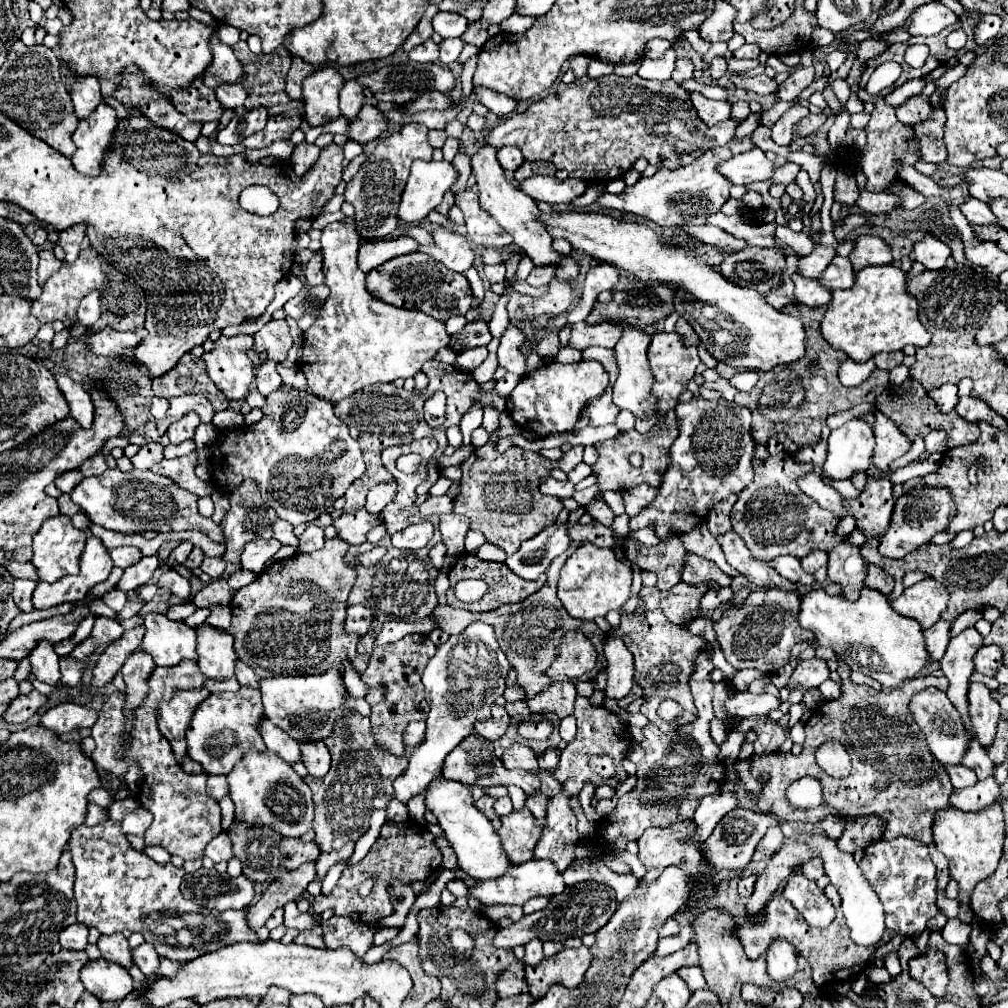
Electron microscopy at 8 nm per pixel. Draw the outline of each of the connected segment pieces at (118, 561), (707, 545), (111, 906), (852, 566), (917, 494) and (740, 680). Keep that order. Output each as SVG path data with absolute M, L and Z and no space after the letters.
M117 547L117 549L111 549L109 551L109 557L113 559L115 567L129 567L129 565L135 565L143 555L137 547Z
M701 523L701 525L695 527L693 531L689 531L687 535L679 535L679 539L681 539L681 543L685 545L687 551L697 553L697 555L701 555L701 557L705 557L705 559L715 561L715 565L721 567L723 573L727 573L727 575L731 575L731 577L737 577L737 571L725 561L725 555L723 555L723 551L721 551L717 539L711 535L707 523Z
M107 819L101 825L81 825L69 839L69 851L75 865L75 901L77 921L95 927L103 935L115 931L141 931L161 957L187 963L199 955L217 951L237 941L257 943L255 933L245 923L245 911L209 911L187 901L179 885L183 869L173 863L159 865L145 853L131 847L119 821Z
M847 539L829 551L827 577L843 587L843 593L849 599L859 597L859 589L865 585L863 579L867 575L867 563L863 561L859 547L851 545Z
M915 487L895 501L895 509L893 509L889 529L883 535L879 535L879 553L883 557L901 559L903 555L919 549L925 543L929 543L929 539L935 533L941 533L949 525L951 517L955 517L955 503L949 495L949 489Z
M743 669L743 671L739 671L735 677L733 677L733 685L735 685L735 689L737 691L745 691L749 685L751 685L751 681L755 681L755 679L761 679L761 677L765 677L763 673L759 673L757 669Z

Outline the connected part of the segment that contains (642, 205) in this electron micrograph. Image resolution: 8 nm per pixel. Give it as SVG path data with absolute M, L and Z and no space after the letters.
M733 137L727 145L723 147L713 147L705 151L701 157L697 157L693 163L677 169L659 169L653 177L641 177L635 187L625 187L623 193L611 195L605 193L597 199L601 207L607 209L617 209L617 211L629 211L639 217L651 219L661 227L681 227L681 225L703 225L709 215L717 213L721 205L725 205L729 197L731 185L723 175L719 175L717 165L731 159L737 153L749 151L755 145L751 143L751 137L737 139Z

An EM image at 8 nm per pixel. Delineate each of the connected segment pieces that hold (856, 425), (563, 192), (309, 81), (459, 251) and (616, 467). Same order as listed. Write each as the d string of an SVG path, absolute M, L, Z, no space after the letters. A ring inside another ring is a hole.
M855 417L843 427L833 429L827 445L823 473L833 479L849 479L855 471L869 469L875 449L875 433L867 421Z
M535 175L519 183L519 189L531 195L537 201L547 201L547 203L571 203L579 195L585 193L587 181L583 179L557 179L557 177L547 177L547 175Z
M323 67L313 71L303 81L303 103L305 119L311 125L323 125L341 115L339 111L339 91L345 79L335 67Z
M437 229L433 231L433 237L435 247L419 247L419 251L429 253L433 259L445 263L445 267L457 273L465 273L473 265L475 253L471 251L469 241L461 233Z
M675 411L667 413L667 419L663 425L653 427L649 433L637 433L633 431L625 431L619 433L613 439L607 441L599 441L595 443L595 449L599 453L597 463L593 465L593 473L597 475L597 485L601 491L613 489L613 491L629 491L641 483L647 483L651 487L659 487L659 483L663 481L663 475L671 463L669 457L669 447L671 443L679 437L679 421L675 419ZM631 453L641 453L643 455L643 465L637 469L629 463L629 455Z

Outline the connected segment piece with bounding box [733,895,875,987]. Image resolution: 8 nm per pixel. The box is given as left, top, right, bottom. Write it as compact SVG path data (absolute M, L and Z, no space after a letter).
M775 895L767 907L763 909L763 923L747 923L747 919L741 923L741 925L735 925L735 935L737 939L741 941L745 953L749 959L759 959L769 941L775 939L775 937L781 937L781 939L787 939L791 943L795 943L799 955L803 955L807 959L807 963L811 965L813 969L813 981L817 987L821 985L829 985L829 983L841 983L841 981L847 981L847 979L853 979L855 975L863 973L867 963L869 963L869 957L871 953L875 951L875 947L861 947L861 945L855 945L849 937L849 929L845 925L845 917L839 909L839 899L837 899L837 917L835 921L825 927L825 929L813 929L807 925L807 921L799 915L799 911L795 911L795 907L785 901L781 895Z

